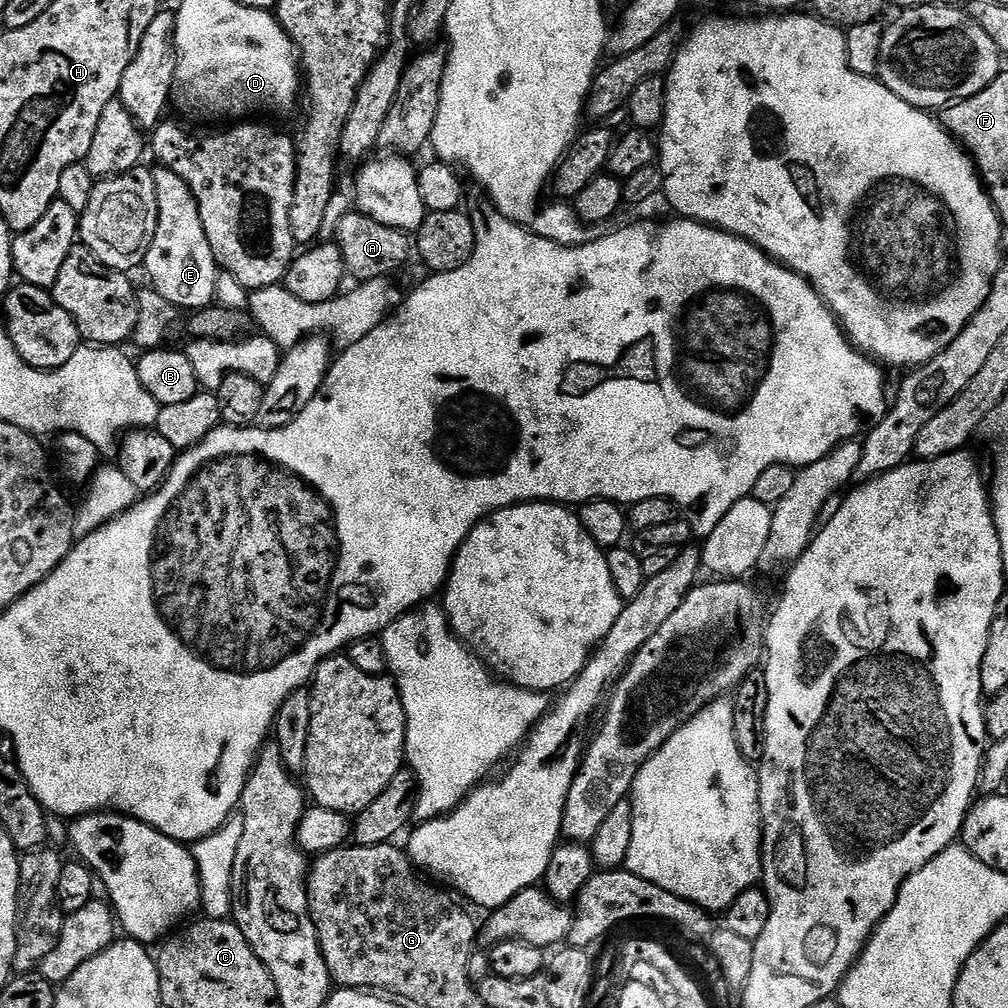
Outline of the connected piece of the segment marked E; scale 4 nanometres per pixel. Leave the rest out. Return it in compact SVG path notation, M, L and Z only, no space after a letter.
M157 167L152 177L154 190L158 190L158 230L154 234L154 242L148 248L143 271L148 271L152 279L151 287L176 309L206 308L216 299L216 283L221 269L214 258L210 238L206 238L198 202L190 186L186 186L186 182L182 182L174 170Z

